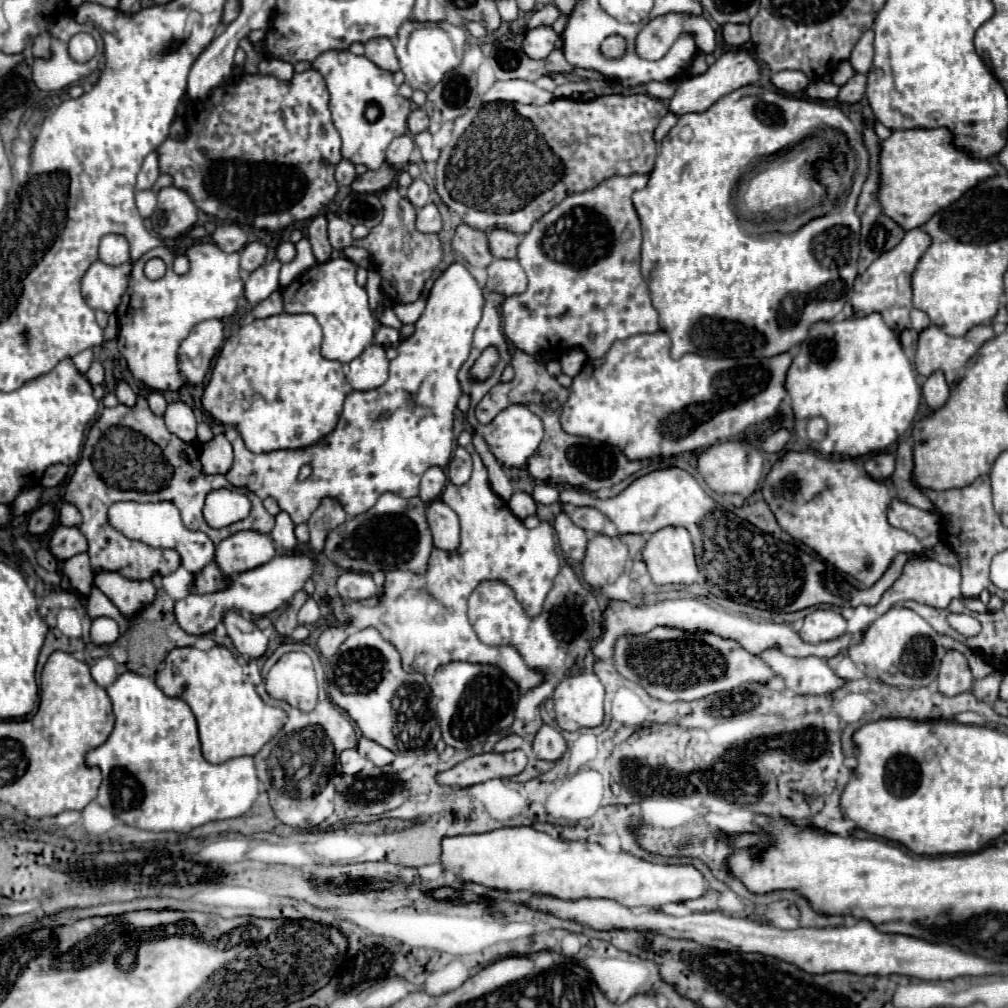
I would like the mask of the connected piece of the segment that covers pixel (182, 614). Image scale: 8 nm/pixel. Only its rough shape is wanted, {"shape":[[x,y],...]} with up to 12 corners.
{"shape":[[275,556],[215,594],[187,594],[187,634],[215,630],[227,610],[271,614],[303,588],[313,558]]}

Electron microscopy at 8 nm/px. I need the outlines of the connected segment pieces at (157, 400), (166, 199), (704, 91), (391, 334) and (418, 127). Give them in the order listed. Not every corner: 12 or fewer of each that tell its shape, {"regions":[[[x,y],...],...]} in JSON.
{"regions":[[[151,392],[147,396],[151,412],[163,416],[167,402],[163,394]],[[169,186],[157,194],[151,224],[175,238],[195,226],[187,192]],[[727,52],[685,78],[669,102],[683,116],[759,80],[749,52]],[[379,326],[375,342],[395,348],[401,340],[399,332],[389,326]],[[421,108],[409,114],[409,132],[425,132],[429,128],[429,116]]]}

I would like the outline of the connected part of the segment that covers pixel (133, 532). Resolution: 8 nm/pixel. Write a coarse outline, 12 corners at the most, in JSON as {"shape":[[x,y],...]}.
{"shape":[[117,502],[109,522],[131,540],[175,548],[199,572],[215,544],[171,502]]}

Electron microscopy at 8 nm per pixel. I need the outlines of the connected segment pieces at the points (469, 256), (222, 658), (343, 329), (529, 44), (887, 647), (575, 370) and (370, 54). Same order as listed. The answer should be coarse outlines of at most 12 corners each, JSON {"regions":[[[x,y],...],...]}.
{"regions":[[[459,224],[451,246],[469,264],[487,268],[493,260],[487,236]],[[175,648],[157,686],[211,764],[255,756],[287,714],[231,650]],[[351,260],[315,264],[283,290],[285,312],[313,314],[321,354],[343,364],[377,320]],[[553,28],[525,32],[523,50],[541,60],[555,50]],[[891,608],[847,654],[889,686],[921,688],[949,650],[975,678],[995,670],[935,632],[913,610]],[[581,348],[565,352],[559,358],[563,374],[579,374],[587,356]],[[369,40],[365,56],[387,72],[399,70],[391,40]]]}

